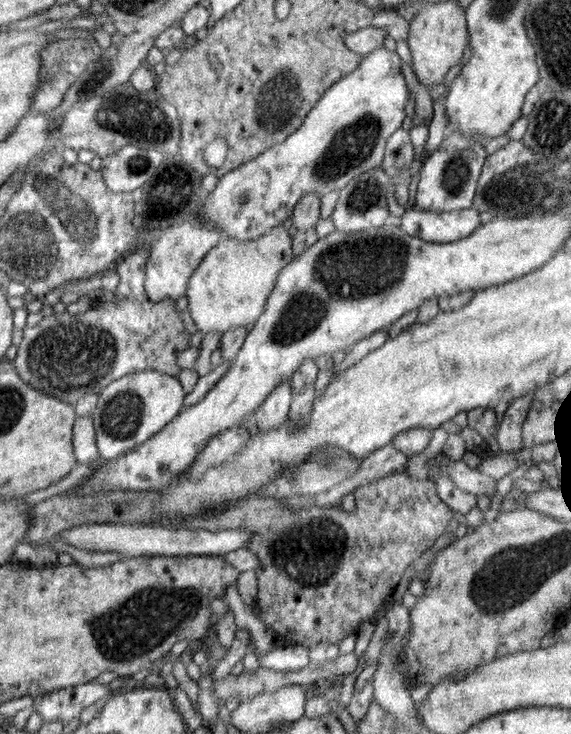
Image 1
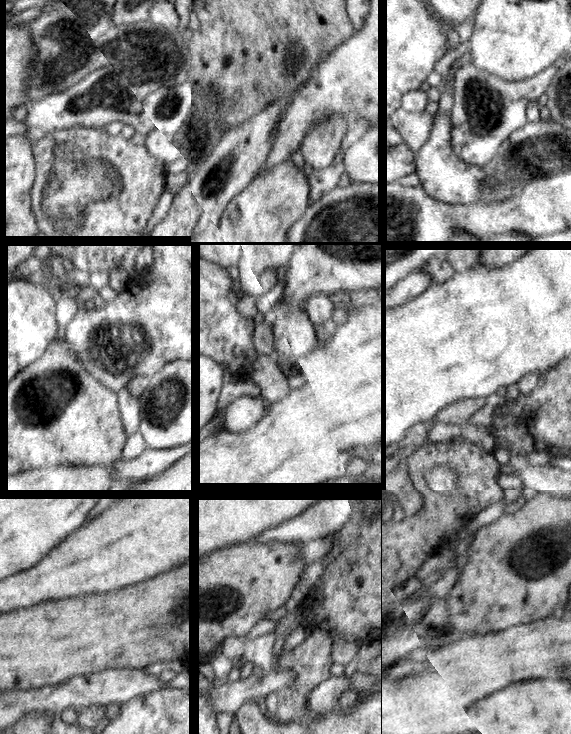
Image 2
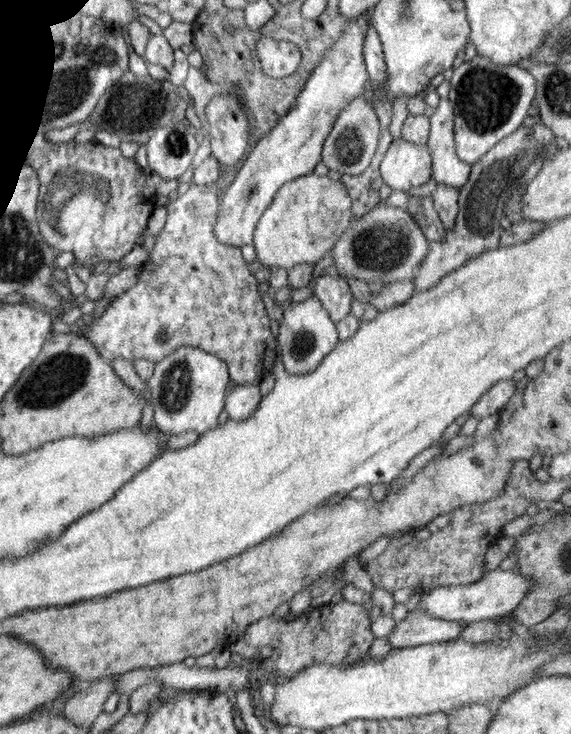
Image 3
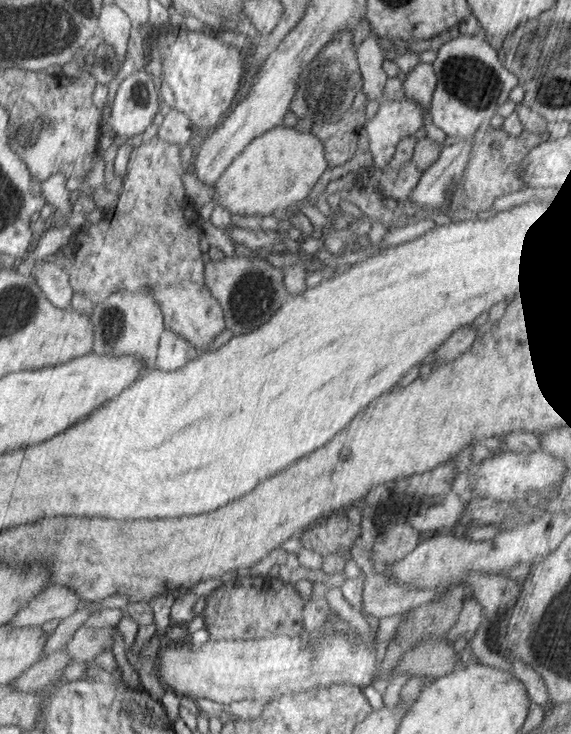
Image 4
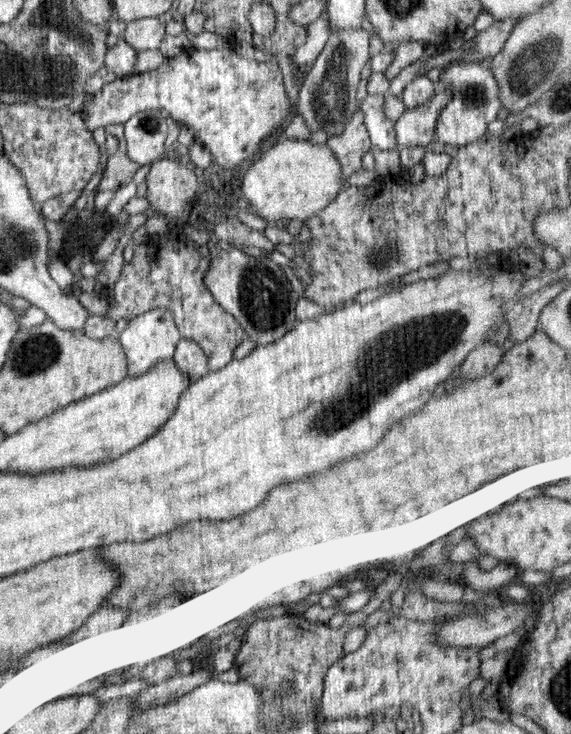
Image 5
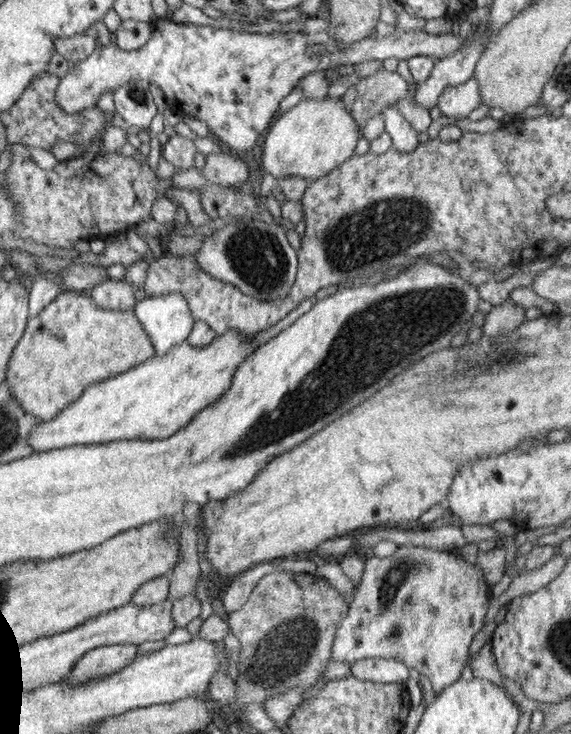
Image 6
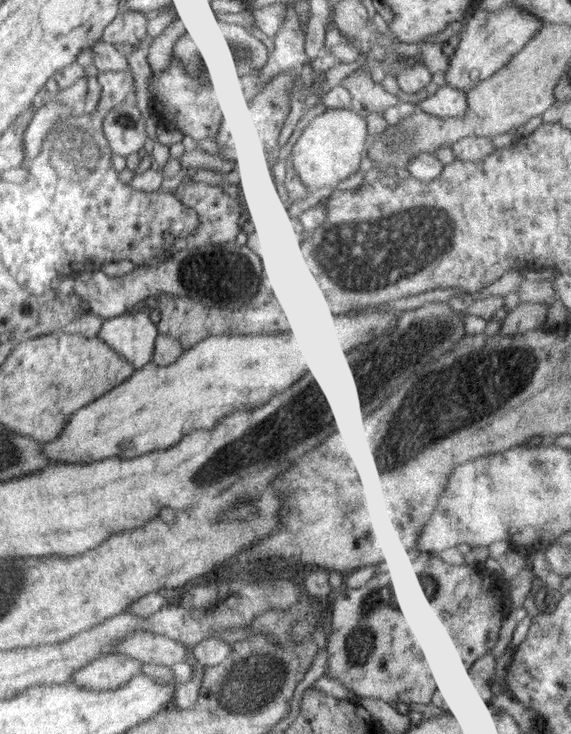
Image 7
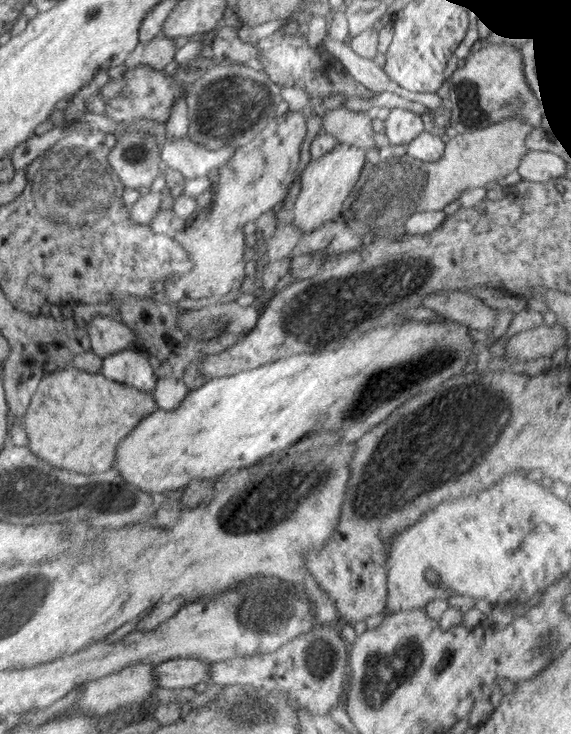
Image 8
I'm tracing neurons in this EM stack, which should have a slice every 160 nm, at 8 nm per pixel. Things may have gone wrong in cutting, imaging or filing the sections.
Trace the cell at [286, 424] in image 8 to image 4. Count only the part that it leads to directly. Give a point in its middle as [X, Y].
[23, 408]

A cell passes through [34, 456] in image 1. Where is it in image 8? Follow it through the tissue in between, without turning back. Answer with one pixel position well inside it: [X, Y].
[79, 422]

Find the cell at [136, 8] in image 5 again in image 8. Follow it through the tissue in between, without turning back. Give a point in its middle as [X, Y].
[195, 16]

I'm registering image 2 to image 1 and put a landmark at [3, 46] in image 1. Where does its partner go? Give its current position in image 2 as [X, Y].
[36, 17]

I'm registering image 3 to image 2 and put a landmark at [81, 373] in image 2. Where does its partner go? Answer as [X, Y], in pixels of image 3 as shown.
[84, 365]

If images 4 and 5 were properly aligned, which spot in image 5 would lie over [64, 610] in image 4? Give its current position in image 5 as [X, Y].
[99, 682]

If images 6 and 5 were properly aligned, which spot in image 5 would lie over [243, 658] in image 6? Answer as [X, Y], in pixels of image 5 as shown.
[239, 705]

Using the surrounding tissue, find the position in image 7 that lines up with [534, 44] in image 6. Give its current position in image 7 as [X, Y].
[547, 54]

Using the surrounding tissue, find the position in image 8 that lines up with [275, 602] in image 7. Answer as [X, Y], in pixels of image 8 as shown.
[278, 635]

